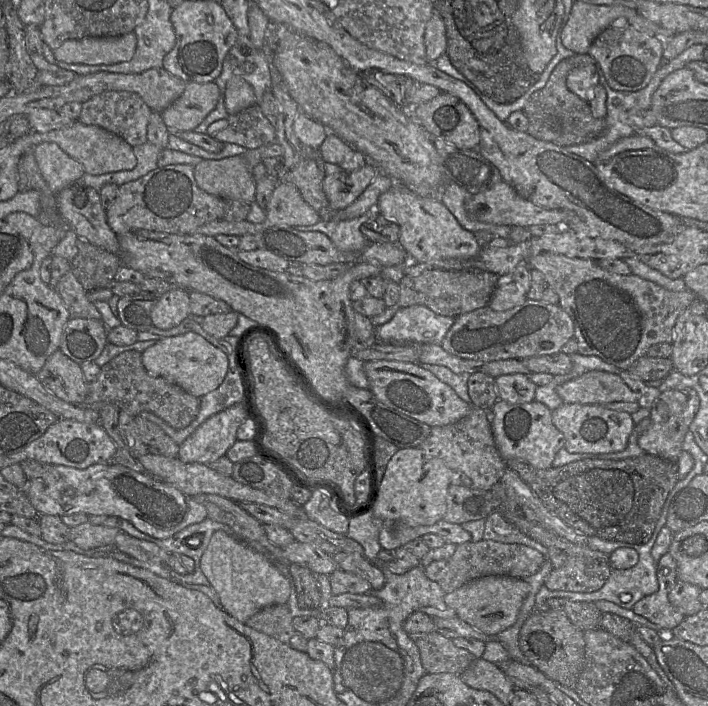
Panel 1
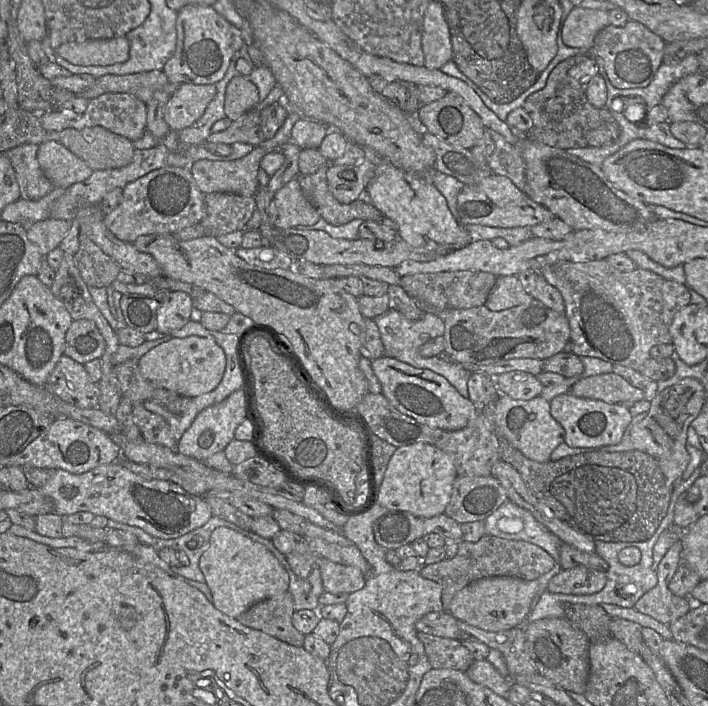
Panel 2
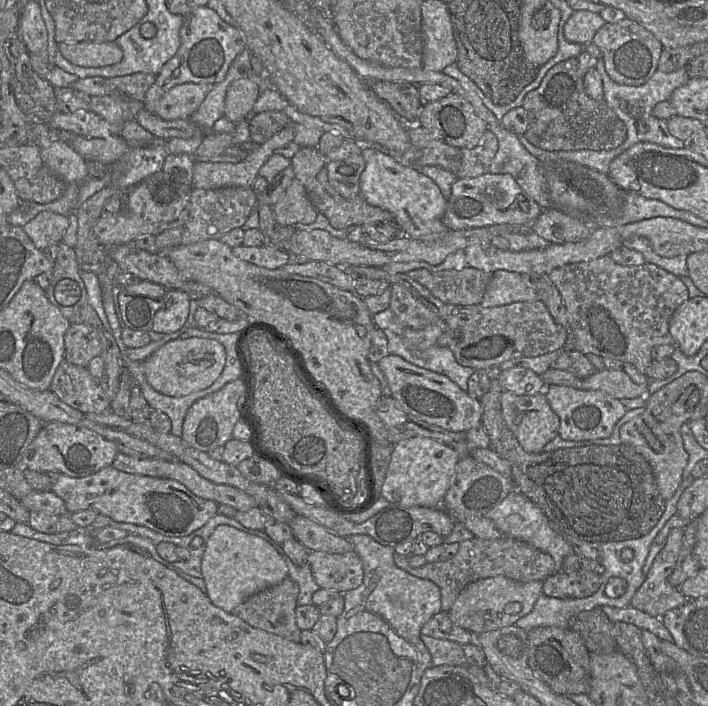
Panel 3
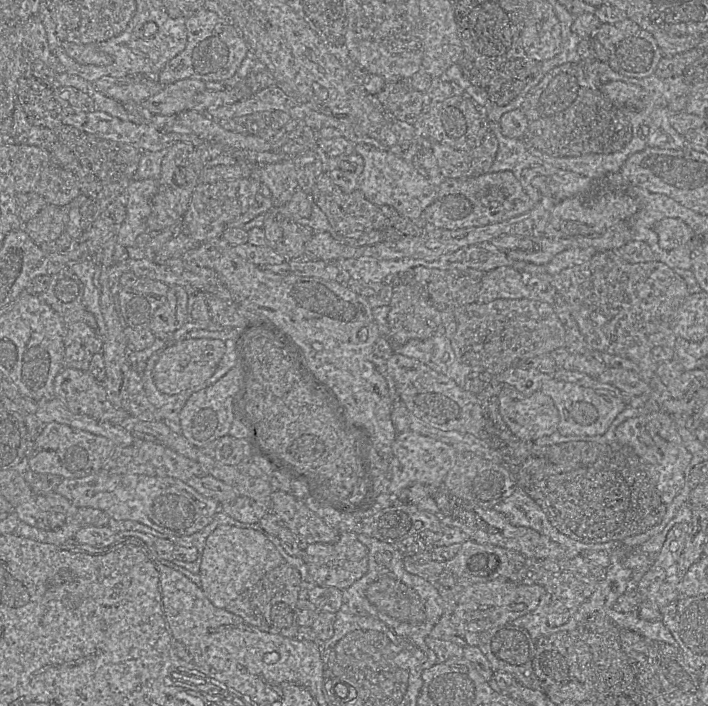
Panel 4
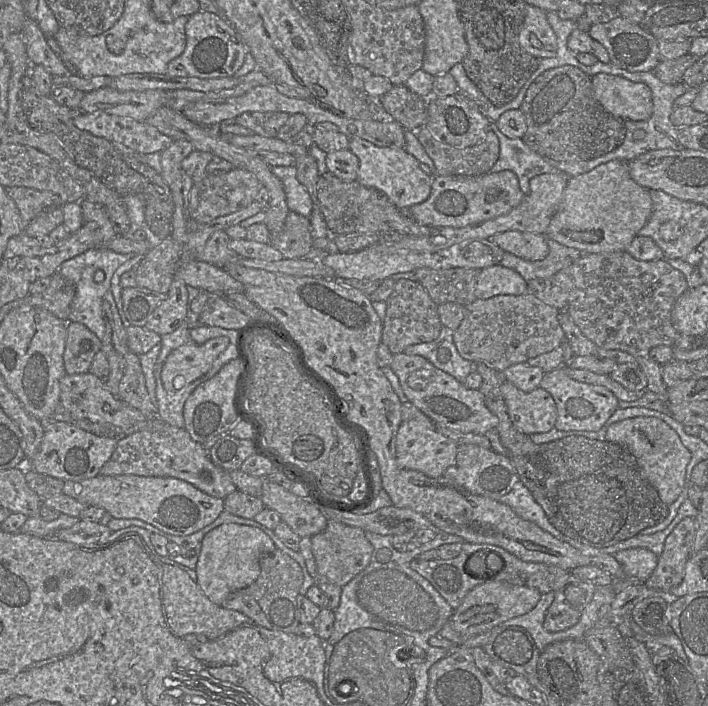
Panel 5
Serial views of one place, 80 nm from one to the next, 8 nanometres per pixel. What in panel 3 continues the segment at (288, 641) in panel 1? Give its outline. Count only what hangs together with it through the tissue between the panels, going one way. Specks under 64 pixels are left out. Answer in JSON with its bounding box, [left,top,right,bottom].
[231,577,302,643]

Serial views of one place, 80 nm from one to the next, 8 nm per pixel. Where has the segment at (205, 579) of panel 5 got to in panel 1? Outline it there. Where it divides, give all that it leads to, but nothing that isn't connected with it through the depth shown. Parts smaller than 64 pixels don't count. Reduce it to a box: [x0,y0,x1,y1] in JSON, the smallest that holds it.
[200,530,289,623]

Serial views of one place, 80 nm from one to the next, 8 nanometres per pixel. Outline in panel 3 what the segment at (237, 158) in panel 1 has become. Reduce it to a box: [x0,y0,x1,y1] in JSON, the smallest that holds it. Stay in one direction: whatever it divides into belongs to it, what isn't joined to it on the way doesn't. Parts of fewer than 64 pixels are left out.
[192,124,294,189]

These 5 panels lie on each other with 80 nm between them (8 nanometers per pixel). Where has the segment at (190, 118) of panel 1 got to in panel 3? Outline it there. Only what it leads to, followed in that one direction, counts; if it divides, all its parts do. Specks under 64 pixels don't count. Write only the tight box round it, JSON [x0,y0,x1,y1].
[154,82,212,120]

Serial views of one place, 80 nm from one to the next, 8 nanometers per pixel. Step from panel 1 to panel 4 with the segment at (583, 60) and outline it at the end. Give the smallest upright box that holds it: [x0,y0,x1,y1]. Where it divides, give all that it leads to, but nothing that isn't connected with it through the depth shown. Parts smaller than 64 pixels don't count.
[520,62,632,156]

